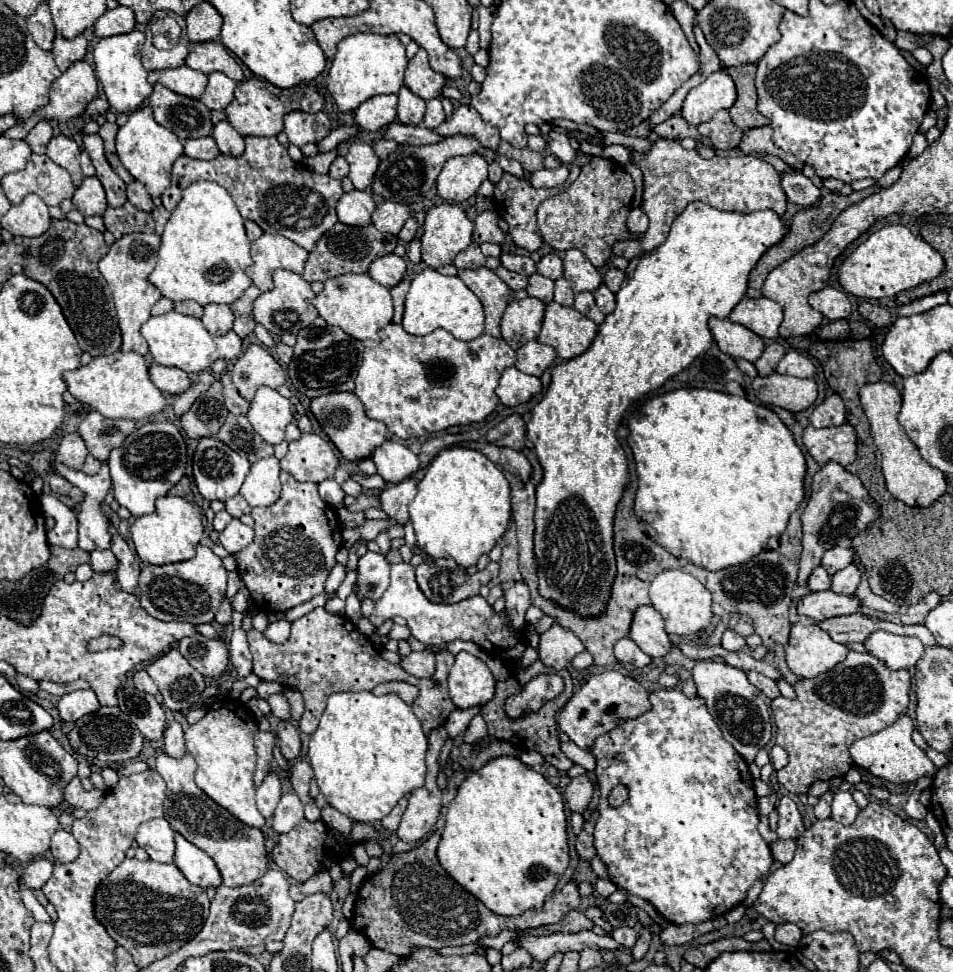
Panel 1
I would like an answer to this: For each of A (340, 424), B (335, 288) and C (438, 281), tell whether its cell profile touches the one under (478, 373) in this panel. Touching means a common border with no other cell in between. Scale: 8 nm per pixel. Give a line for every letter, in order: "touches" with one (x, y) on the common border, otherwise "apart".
A: touches (370, 416)
B: touches (382, 328)
C: touches (445, 330)

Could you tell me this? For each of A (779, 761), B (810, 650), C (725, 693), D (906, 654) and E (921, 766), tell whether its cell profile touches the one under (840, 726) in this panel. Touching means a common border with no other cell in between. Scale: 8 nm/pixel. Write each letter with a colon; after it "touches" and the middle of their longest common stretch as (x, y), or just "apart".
A: touches (787, 754)
B: touches (828, 670)
C: touches (771, 717)
D: touches (885, 663)
E: touches (868, 736)

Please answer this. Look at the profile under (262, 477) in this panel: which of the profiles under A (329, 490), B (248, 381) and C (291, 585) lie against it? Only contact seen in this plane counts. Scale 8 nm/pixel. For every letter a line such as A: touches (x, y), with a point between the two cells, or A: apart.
A: apart
B: apart
C: touches (278, 498)

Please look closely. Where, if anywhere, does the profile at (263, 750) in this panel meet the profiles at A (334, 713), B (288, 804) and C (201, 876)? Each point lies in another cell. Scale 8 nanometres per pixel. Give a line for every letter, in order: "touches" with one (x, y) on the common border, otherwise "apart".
A: apart
B: apart
C: apart

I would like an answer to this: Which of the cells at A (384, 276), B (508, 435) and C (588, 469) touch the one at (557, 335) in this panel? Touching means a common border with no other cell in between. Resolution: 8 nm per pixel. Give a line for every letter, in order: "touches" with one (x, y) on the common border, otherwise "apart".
A: apart
B: apart
C: touches (585, 351)

